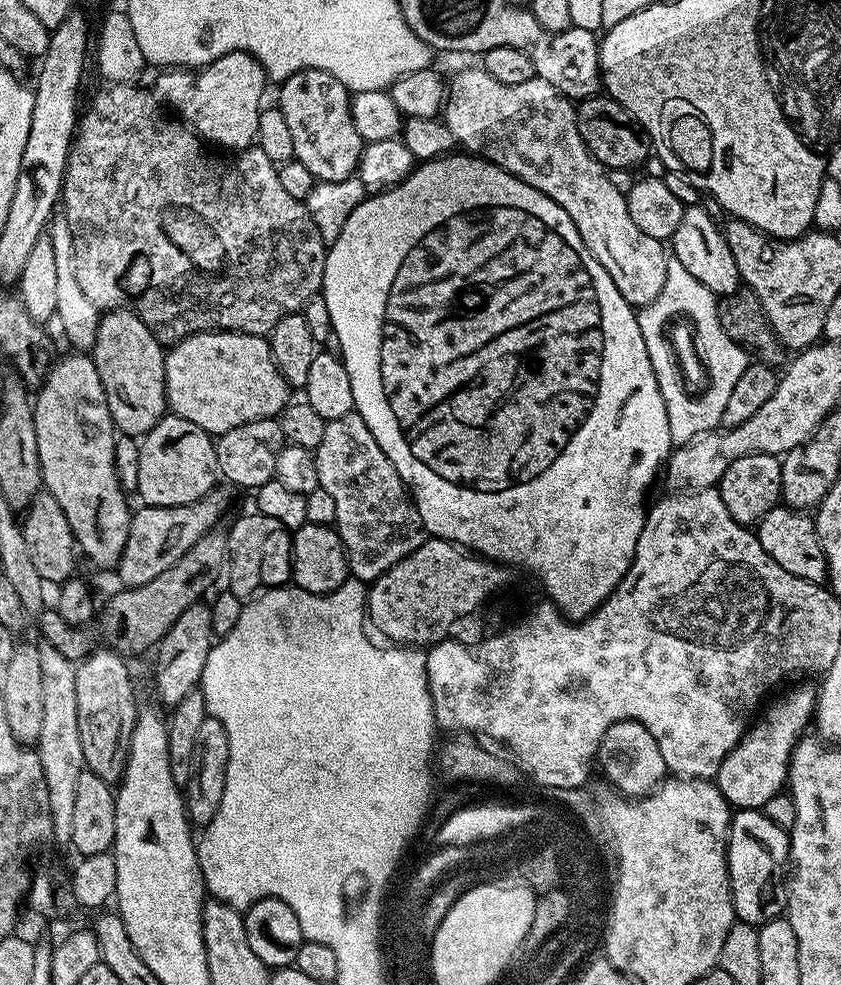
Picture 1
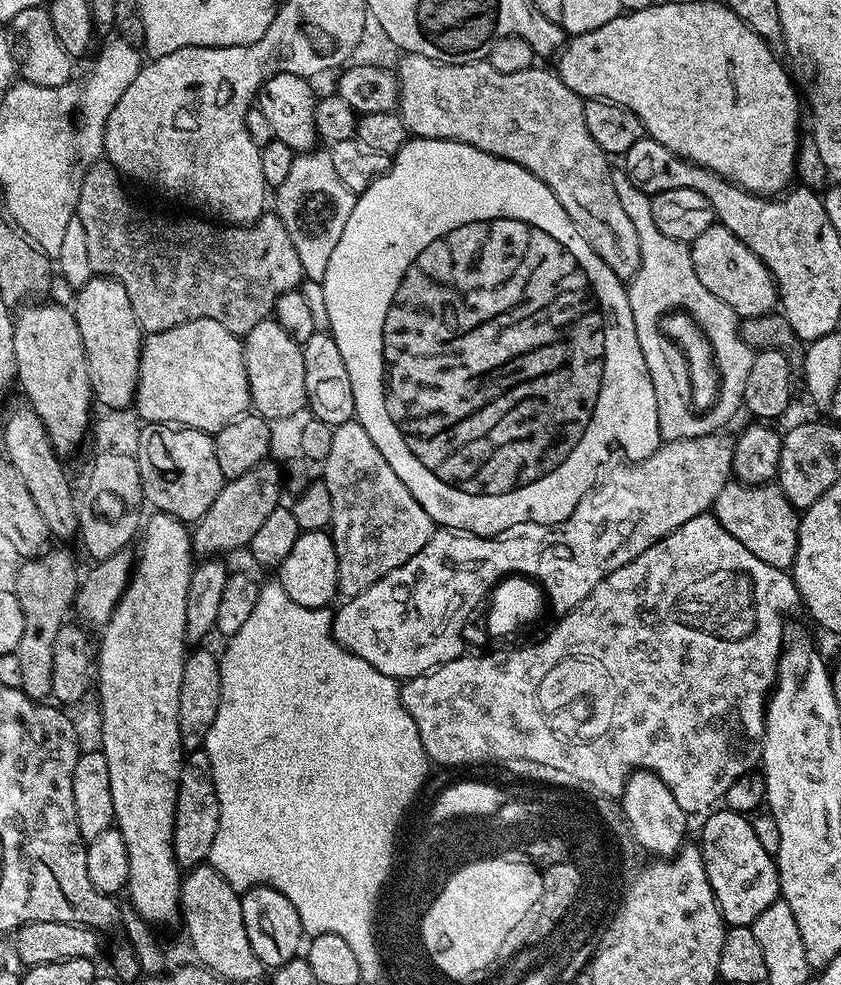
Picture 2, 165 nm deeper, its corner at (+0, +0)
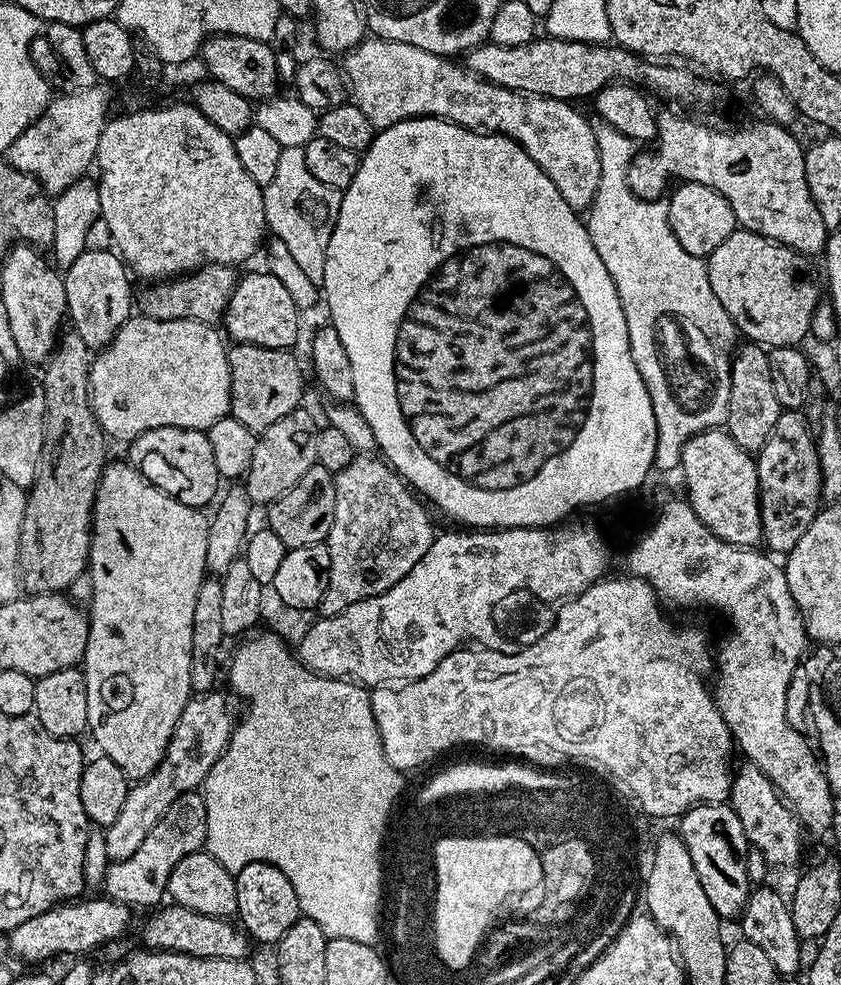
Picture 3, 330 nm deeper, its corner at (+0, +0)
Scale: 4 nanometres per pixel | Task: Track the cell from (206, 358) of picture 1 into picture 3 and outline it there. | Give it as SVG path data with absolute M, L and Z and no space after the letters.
M139 314L129 316L116 337L95 353L92 367L88 370L92 409L105 437L128 442L155 428L207 430L214 426L214 422L229 415L232 407L232 379L228 348L224 344L225 337L219 331L216 333L216 330L213 325L197 320L155 320Z

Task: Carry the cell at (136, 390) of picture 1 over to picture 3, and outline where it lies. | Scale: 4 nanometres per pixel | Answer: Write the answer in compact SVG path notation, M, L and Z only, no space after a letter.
M85 251L63 273L68 310L67 319L90 350L99 350L110 343L118 330L134 312L134 292L129 269L115 251Z

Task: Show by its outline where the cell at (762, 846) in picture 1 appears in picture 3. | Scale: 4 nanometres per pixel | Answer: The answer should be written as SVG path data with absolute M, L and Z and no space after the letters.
M727 803L698 804L679 817L678 824L678 835L690 854L690 862L694 862L694 870L698 870L698 882L702 882L706 898L710 898L710 906L714 906L721 921L735 921L743 912L750 891L746 868L750 845L738 814Z

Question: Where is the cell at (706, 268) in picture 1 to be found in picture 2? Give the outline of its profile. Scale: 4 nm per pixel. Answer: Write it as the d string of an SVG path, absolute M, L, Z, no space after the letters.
M719 222L711 224L704 233L692 240L690 247L694 274L698 274L702 286L706 286L714 298L722 298L722 302L726 302L726 306L730 306L737 317L761 316L777 307L778 297L772 272L750 250L750 246L734 238L726 226Z

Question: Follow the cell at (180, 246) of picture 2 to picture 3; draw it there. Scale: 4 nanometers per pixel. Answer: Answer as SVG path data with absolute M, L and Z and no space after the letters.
M207 264L204 268L198 268L195 272L189 272L173 279L171 282L156 282L153 288L148 288L138 296L138 312L141 316L149 316L155 320L197 320L203 324L215 325L224 315L228 303L232 297L232 291L236 289L238 272L235 267L226 264Z

